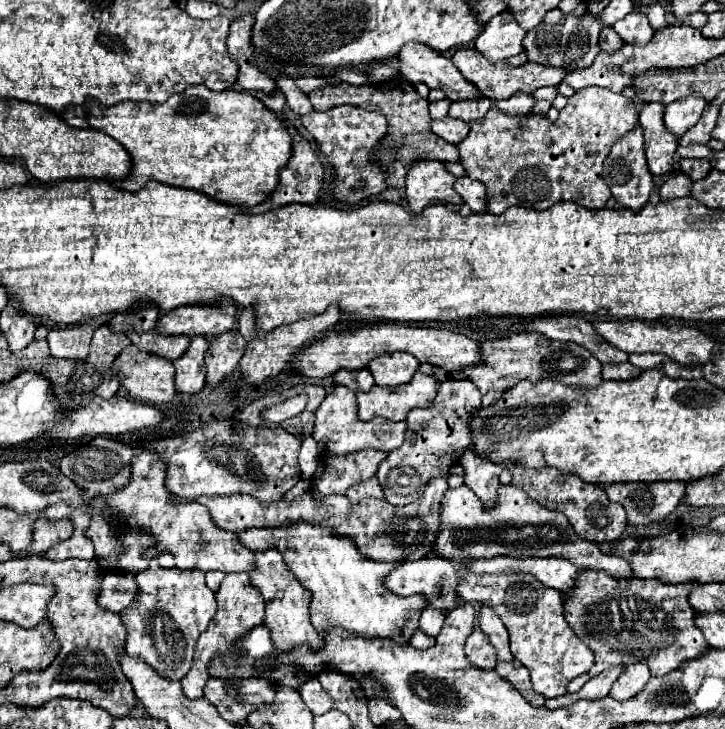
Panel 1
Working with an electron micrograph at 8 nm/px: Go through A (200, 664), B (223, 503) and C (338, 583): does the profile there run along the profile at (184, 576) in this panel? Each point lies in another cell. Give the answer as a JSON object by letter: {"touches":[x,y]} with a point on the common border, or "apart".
{"A":{"touches":[201,634]},"B":"apart","C":"apart"}

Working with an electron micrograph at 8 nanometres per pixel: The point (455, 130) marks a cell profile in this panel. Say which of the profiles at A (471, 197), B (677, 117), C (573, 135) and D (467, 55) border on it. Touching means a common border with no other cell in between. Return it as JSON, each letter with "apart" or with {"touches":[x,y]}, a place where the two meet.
{"A":"apart","B":"apart","C":{"touches":[466,134]},"D":"apart"}

